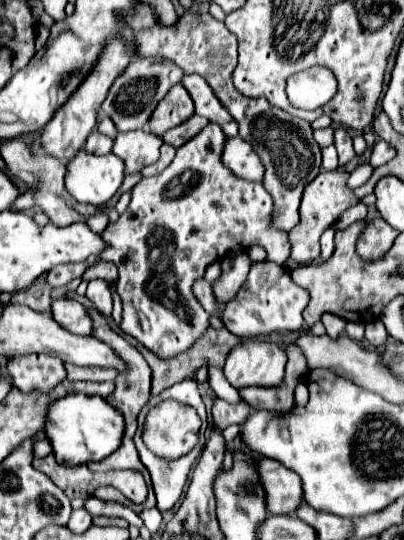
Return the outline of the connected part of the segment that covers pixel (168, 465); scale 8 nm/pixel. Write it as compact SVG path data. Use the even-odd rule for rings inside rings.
M141 429L135 435L135 445L141 457L141 463L147 467L147 471L151 473L151 481L153 481L153 489L157 495L157 509L159 511L167 511L173 509L175 503L181 499L185 481L189 477L189 471L195 463L195 459L201 453L201 447L195 447L191 453L183 455L181 459L161 459L159 455L151 453L143 439L141 439Z

